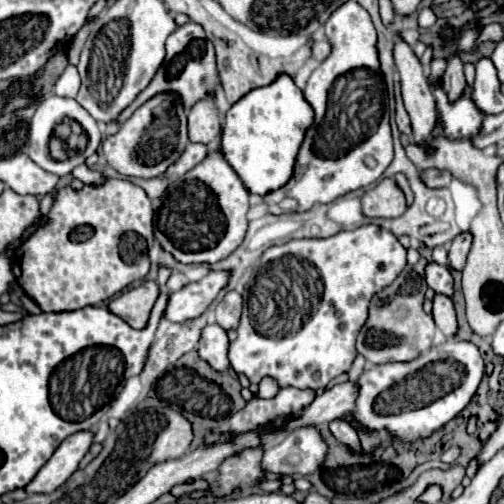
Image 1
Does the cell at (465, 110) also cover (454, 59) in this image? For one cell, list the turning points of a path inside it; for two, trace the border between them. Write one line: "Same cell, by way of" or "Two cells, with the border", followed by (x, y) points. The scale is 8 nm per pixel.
Two cells, with the border (441, 81), (451, 101), (457, 100), (462, 95), (462, 92), (464, 92), (465, 85), (468, 84)

